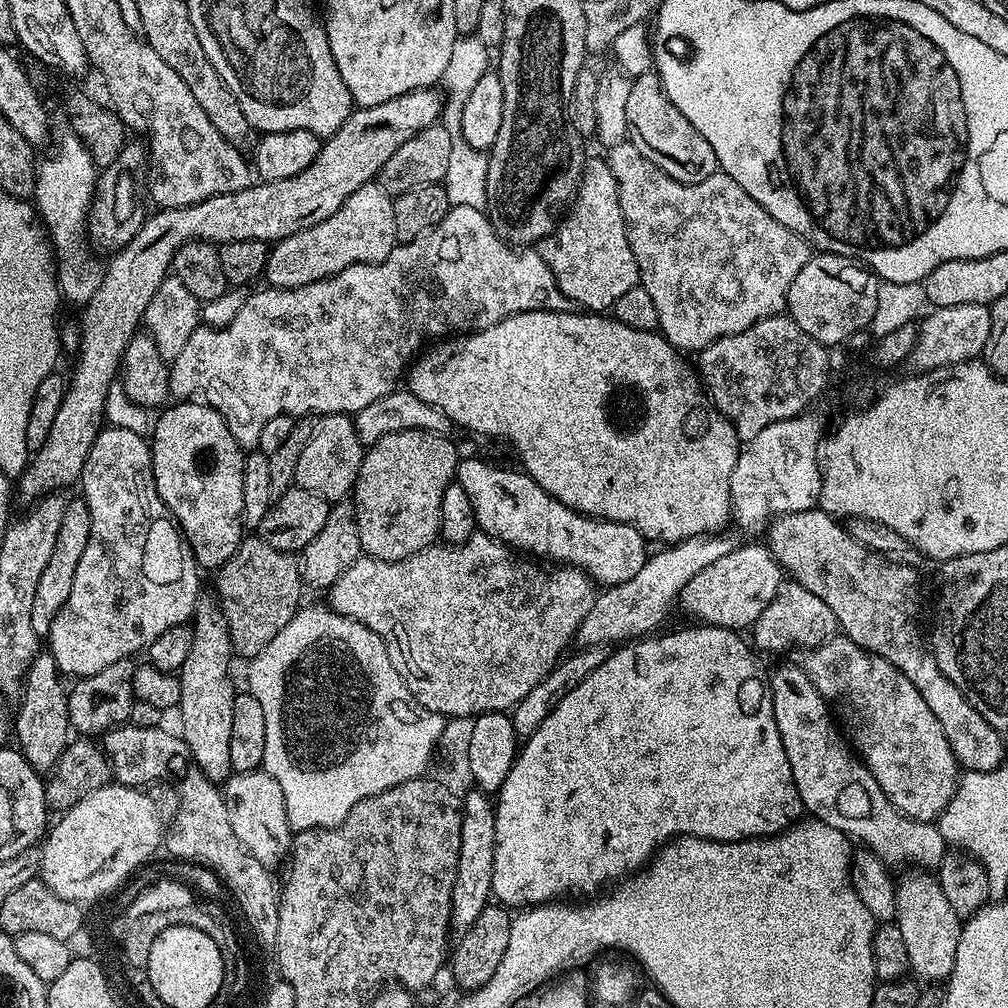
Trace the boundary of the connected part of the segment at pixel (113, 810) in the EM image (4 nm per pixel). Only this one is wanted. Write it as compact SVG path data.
M113 782L102 786L102 790L94 790L94 794L86 794L86 798L82 798L59 817L57 824L55 821L49 827L39 849L39 879L50 886L58 898L77 902L96 900L99 896L114 891L120 883L123 885L141 865L157 855L156 847L160 848L165 843L166 818L164 822L164 812L160 809L159 802L148 792L150 791L143 787L128 788L124 784Z

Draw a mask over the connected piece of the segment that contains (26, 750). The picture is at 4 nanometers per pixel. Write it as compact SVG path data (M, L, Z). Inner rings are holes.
M37 651L36 657L30 662L28 673L24 675L24 686L18 697L20 705L14 708L15 743L26 762L30 762L30 766L34 766L34 770L41 774L51 772L62 750L66 750L70 742L72 723L68 717L68 692L60 685L60 680L62 673L51 652Z

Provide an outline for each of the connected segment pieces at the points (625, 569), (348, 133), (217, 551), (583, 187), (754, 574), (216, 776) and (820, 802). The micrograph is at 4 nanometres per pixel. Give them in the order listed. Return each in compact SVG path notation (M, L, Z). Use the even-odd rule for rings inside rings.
M461 459L456 465L455 483L466 490L474 505L479 531L521 553L536 558L553 556L556 559L553 561L585 572L597 585L615 586L630 582L648 559L644 535L637 528L613 520L597 520L566 507L546 494L546 490L542 490L542 486L523 470L511 472L508 468L495 468L484 460Z
M435 87L419 88L378 106L357 107L340 129L321 143L318 158L314 158L302 174L285 180L256 182L237 192L218 194L185 208L153 211L138 234L109 259L112 261L107 261L102 286L98 286L94 298L83 305L76 369L72 380L70 376L67 381L64 401L58 406L50 438L42 442L18 477L19 495L21 492L24 496L39 498L59 493L64 490L60 488L68 488L79 481L90 446L105 423L107 392L117 381L126 346L141 331L150 298L154 298L158 286L162 286L170 274L174 254L187 240L211 240L217 246L235 240L275 242L330 218L354 190L379 177L382 166L390 162L390 154L394 154L402 142L441 119L445 101L436 91Z
M176 402L165 407L160 414L160 417L155 417L154 427L150 433L152 473L156 483L156 493L160 496L160 504L168 507L169 514L176 519L177 526L184 531L193 558L204 568L218 570L236 553L241 540L246 535L244 529L246 497L242 494L245 449L240 447L234 434L230 434L222 414L215 412L209 404Z
M589 159L586 171L576 191L576 199L570 205L570 211L557 224L555 232L538 245L540 257L550 266L554 278L558 282L558 290L573 305L597 314L611 310L626 294L626 290L637 287L640 282L638 262L634 262L634 250L630 250L630 238L626 234L626 222L622 218L622 202L618 198L618 182L614 174L610 174L607 159Z
M763 543L760 544L744 544L733 547L730 554L722 554L722 558L718 558L718 562L710 562L710 566L706 566L706 570L698 570L698 574L694 574L694 578L690 578L690 582L686 582L686 586L680 591L678 597L679 607L684 607L692 616L697 616L699 623L704 626L714 628L731 628L733 630L748 630L755 624L758 617L762 614L762 610L766 610L766 606L777 594L780 593L782 587L782 569L780 563L772 557L772 552Z
M211 595L208 596L202 597L200 601L197 599L194 604L194 642L190 645L190 654L186 657L186 662L182 662L178 673L178 713L180 712L180 724L184 727L182 737L194 762L206 778L220 786L233 775L230 766L230 725L234 723L234 698L238 688L237 685L232 685L232 676L228 673L228 663L234 660L228 623L219 603Z
M788 664L785 668L780 668L776 673L771 673L770 687L772 689L772 705L774 706L774 722L778 722L778 734L782 738L782 746L786 746L786 758L790 758L790 770L794 774L794 786L798 790L800 795L800 802L803 811L807 813L809 817L826 822L830 826L834 826L838 830L842 830L853 841L859 842L865 849L868 849L874 855L880 857L881 862L889 869L895 870L900 868L903 864L914 864L920 870L932 870L940 863L940 859L944 856L946 851L946 841L944 836L940 832L939 827L935 823L927 820L915 820L910 818L906 814L902 814L896 809L894 805L886 798L886 794L882 790L882 786L878 786L878 782L870 774L870 770L864 765L863 760L856 755L855 751L850 747L847 739L842 735L841 729L838 727L837 721L834 719L833 713L830 711L830 705L827 700L821 698L818 694L818 690L814 686L814 682L810 682L810 678L804 673L803 667L797 666L796 668L792 664Z

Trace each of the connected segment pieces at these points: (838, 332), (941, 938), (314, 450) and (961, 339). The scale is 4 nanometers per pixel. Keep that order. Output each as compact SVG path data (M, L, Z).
M833 252L809 255L806 266L788 287L787 315L810 338L825 346L843 345L856 331L867 329L874 318L881 281L863 264Z
M914 870L910 876L899 878L895 885L897 912L895 923L902 930L902 942L906 942L906 954L908 955L908 967L913 973L924 979L924 982L944 982L954 970L954 962L958 954L958 938L962 927L962 918L954 914L946 894L942 894L942 886L935 875L925 874L923 871Z
M343 412L321 415L310 442L306 442L306 450L302 450L302 458L298 458L295 487L310 490L329 502L345 499L356 487L365 451L366 446L358 438L351 415Z
M967 304L949 308L932 308L929 313L928 317L925 315L919 321L917 342L910 357L910 364L916 367L913 369L917 373L955 364L967 364L975 361L983 353L986 338L990 338L992 309L989 305Z

